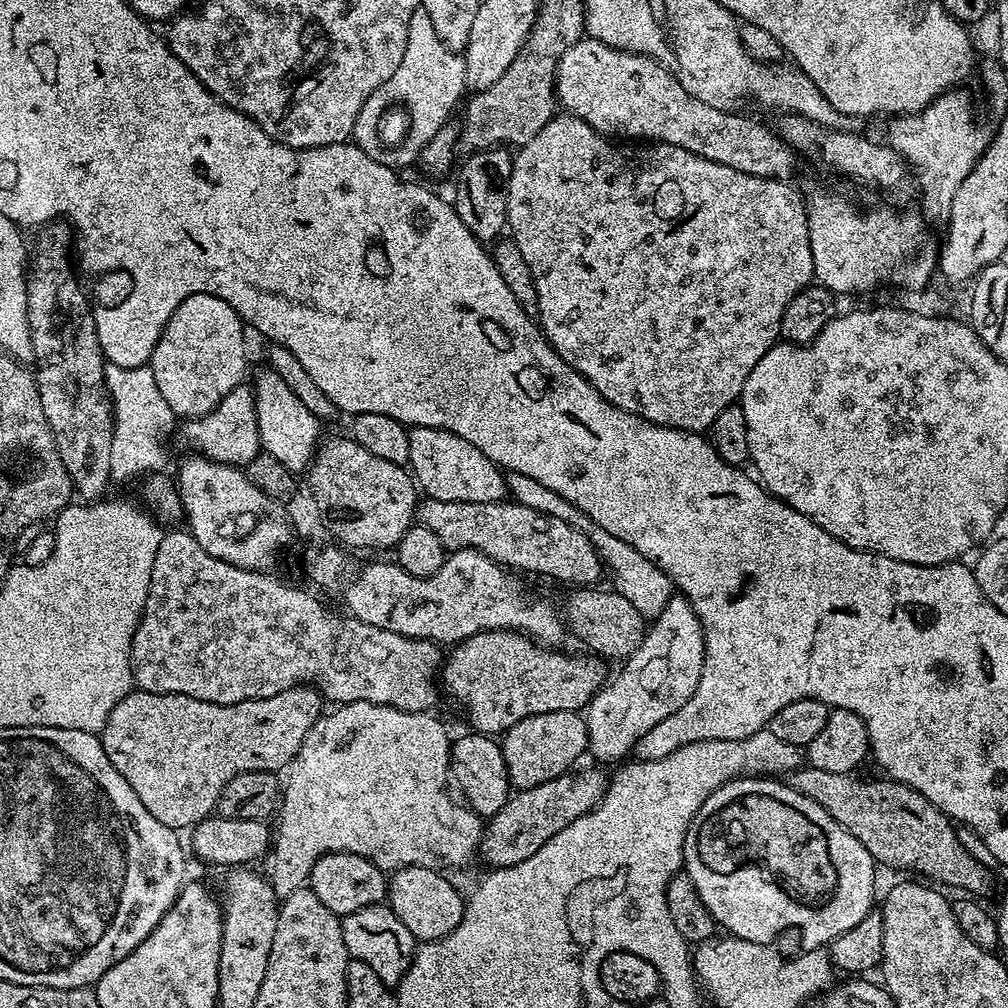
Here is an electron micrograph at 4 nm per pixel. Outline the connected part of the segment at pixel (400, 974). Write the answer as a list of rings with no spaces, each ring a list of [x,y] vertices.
[[[387,903],[366,906],[343,917],[340,925],[342,938],[346,942],[346,950],[351,959],[366,962],[366,966],[370,966],[370,970],[374,970],[374,974],[378,974],[384,984],[395,986],[400,983],[414,958],[418,941],[414,934],[410,934],[410,930],[406,930],[406,926],[402,926],[398,914],[394,914]]]

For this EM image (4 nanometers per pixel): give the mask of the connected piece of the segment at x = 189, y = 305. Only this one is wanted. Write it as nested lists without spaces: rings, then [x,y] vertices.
[[[190,294],[170,314],[166,326],[162,330],[162,338],[152,351],[150,367],[154,374],[154,382],[158,382],[158,390],[162,398],[170,405],[170,410],[177,418],[195,418],[210,414],[230,390],[241,387],[245,383],[244,371],[248,368],[248,344],[244,341],[246,325],[239,314],[222,298],[214,294]]]

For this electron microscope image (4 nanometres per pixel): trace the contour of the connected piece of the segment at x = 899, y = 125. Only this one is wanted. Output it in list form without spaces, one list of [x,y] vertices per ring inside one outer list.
[[[964,90],[944,92],[917,114],[893,117],[885,137],[888,146],[917,169],[916,180],[921,192],[919,207],[933,229],[947,227],[954,194],[988,148],[992,137],[990,128],[974,122],[972,102],[960,91]]]

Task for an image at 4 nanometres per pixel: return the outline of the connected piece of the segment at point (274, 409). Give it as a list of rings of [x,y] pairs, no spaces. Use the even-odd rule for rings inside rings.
[[[265,370],[254,383],[256,398],[256,417],[258,418],[258,434],[263,451],[270,453],[286,470],[297,474],[303,473],[311,464],[321,443],[320,428],[322,422],[314,414],[306,410],[305,404],[286,386],[279,374],[273,370]]]

